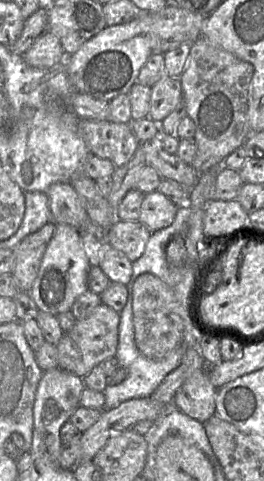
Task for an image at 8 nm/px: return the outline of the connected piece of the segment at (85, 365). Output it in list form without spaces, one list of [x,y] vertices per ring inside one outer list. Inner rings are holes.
[[[104,303],[96,306],[84,318],[76,320],[56,345],[59,368],[84,378],[101,362],[114,357],[118,347],[119,323],[120,313]]]

